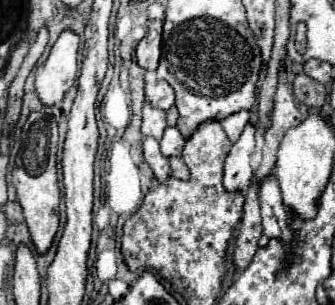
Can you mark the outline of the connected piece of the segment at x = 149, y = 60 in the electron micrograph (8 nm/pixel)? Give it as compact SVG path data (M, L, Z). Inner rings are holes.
M151 22L145 38L137 44L135 58L137 64L145 70L157 70L159 56L161 56L161 26L163 22Z

